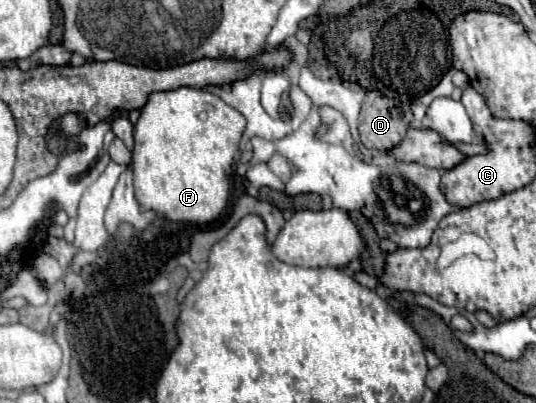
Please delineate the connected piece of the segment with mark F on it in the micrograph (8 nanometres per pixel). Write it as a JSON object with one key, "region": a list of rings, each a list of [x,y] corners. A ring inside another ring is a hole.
{"region":[[[254,71],[236,79],[232,91],[222,91],[220,87],[208,89],[212,93],[192,87],[152,93],[134,127],[136,201],[142,211],[152,209],[162,221],[192,225],[216,221],[228,203],[232,163],[242,133],[246,139],[282,139],[296,129],[292,121],[272,119],[264,111],[260,105],[260,77]]]}

